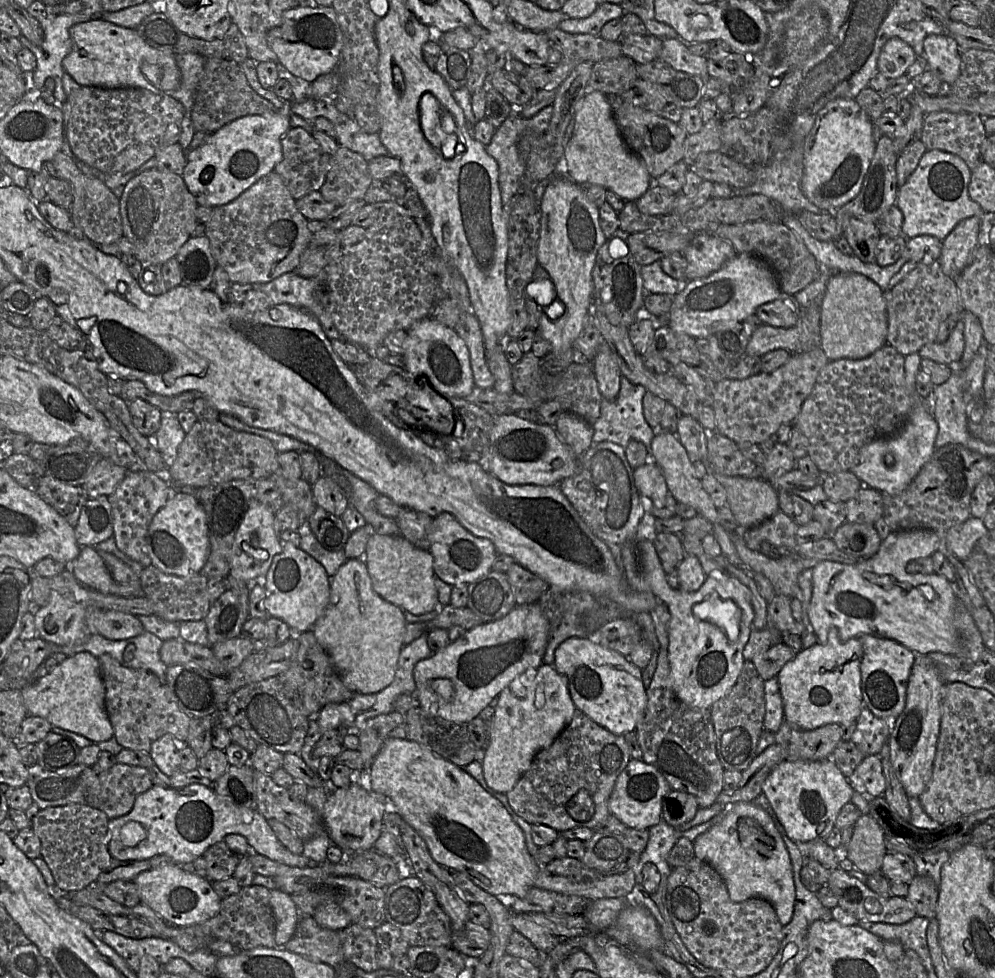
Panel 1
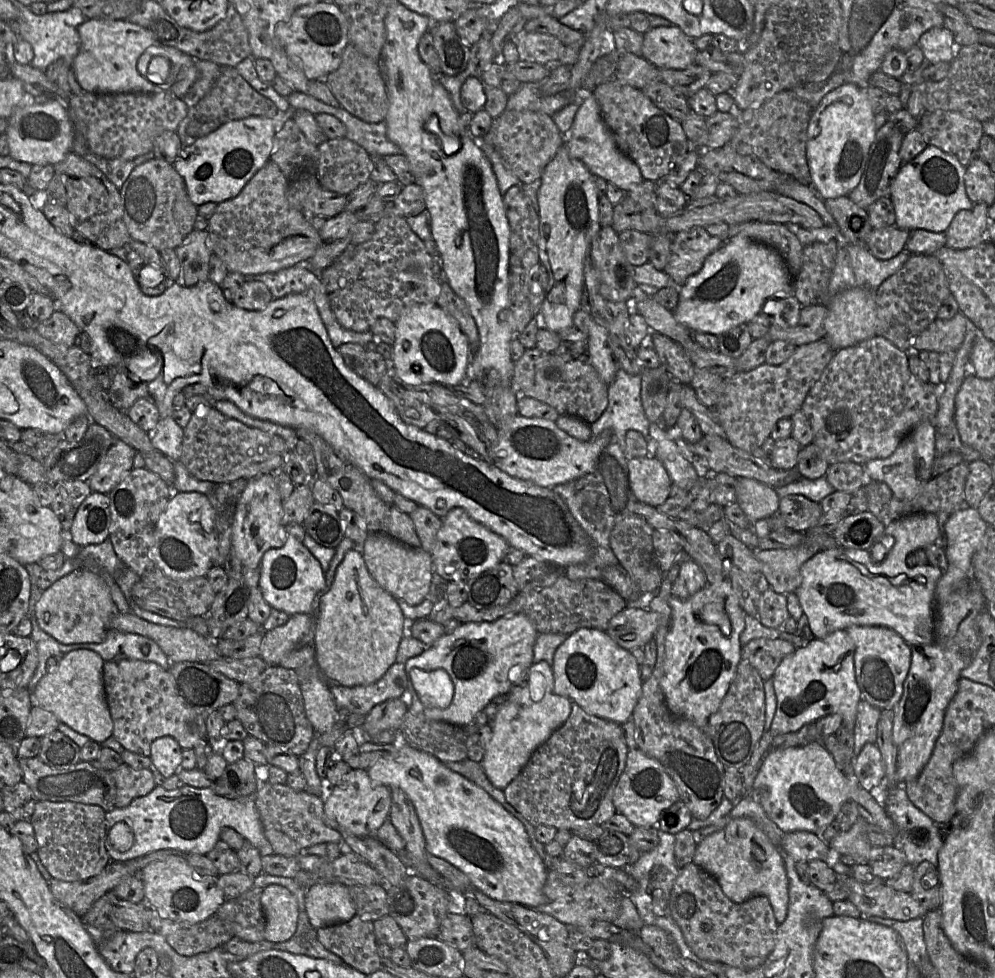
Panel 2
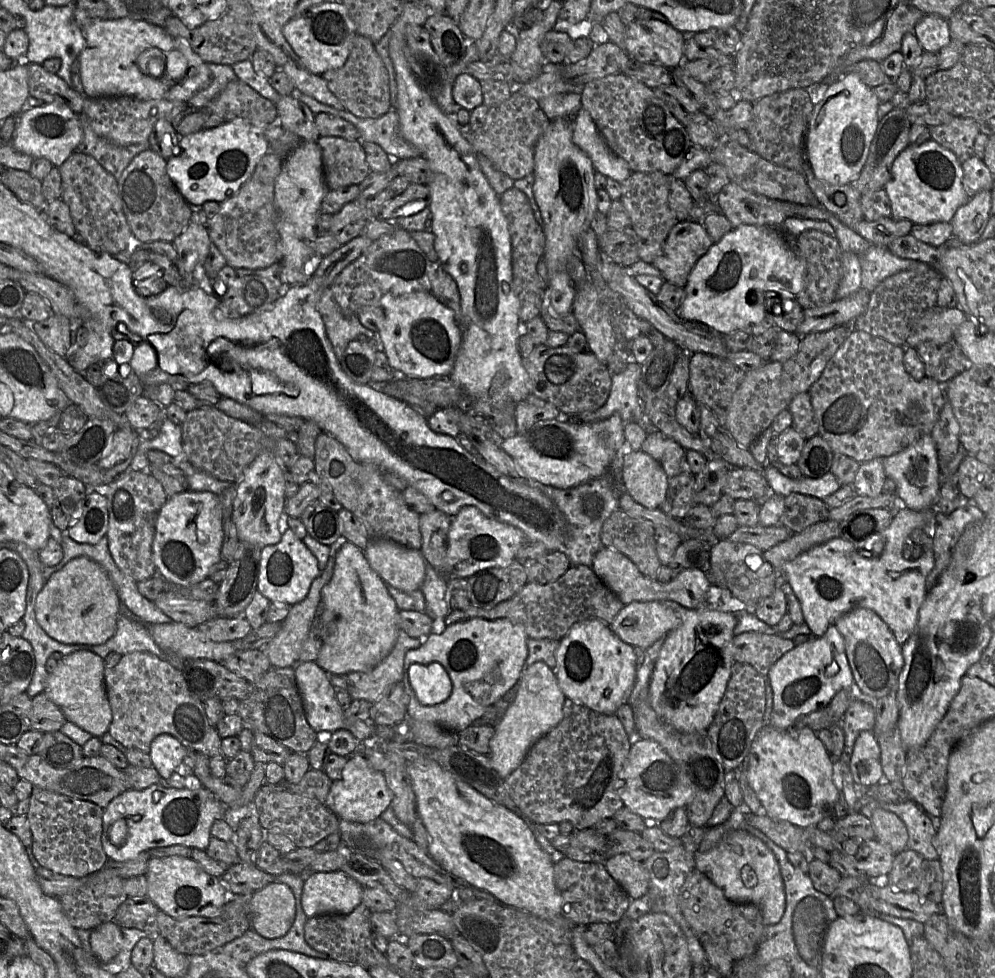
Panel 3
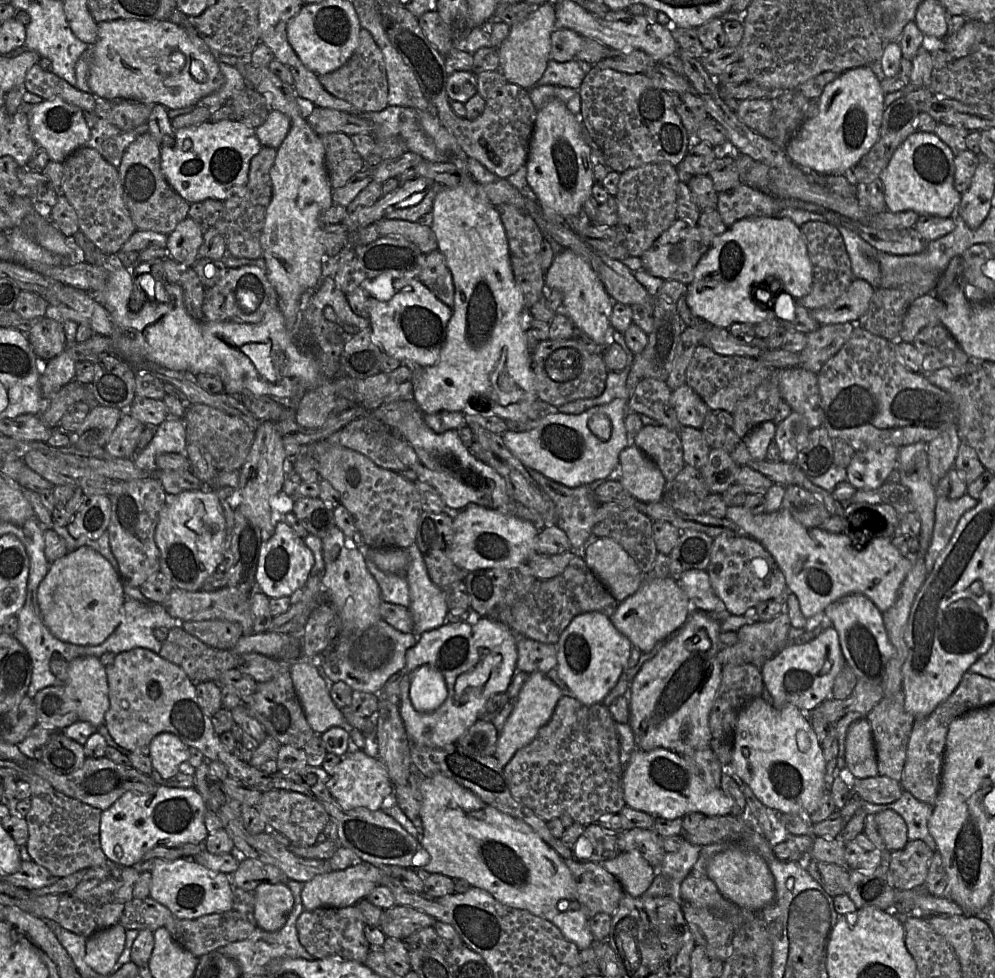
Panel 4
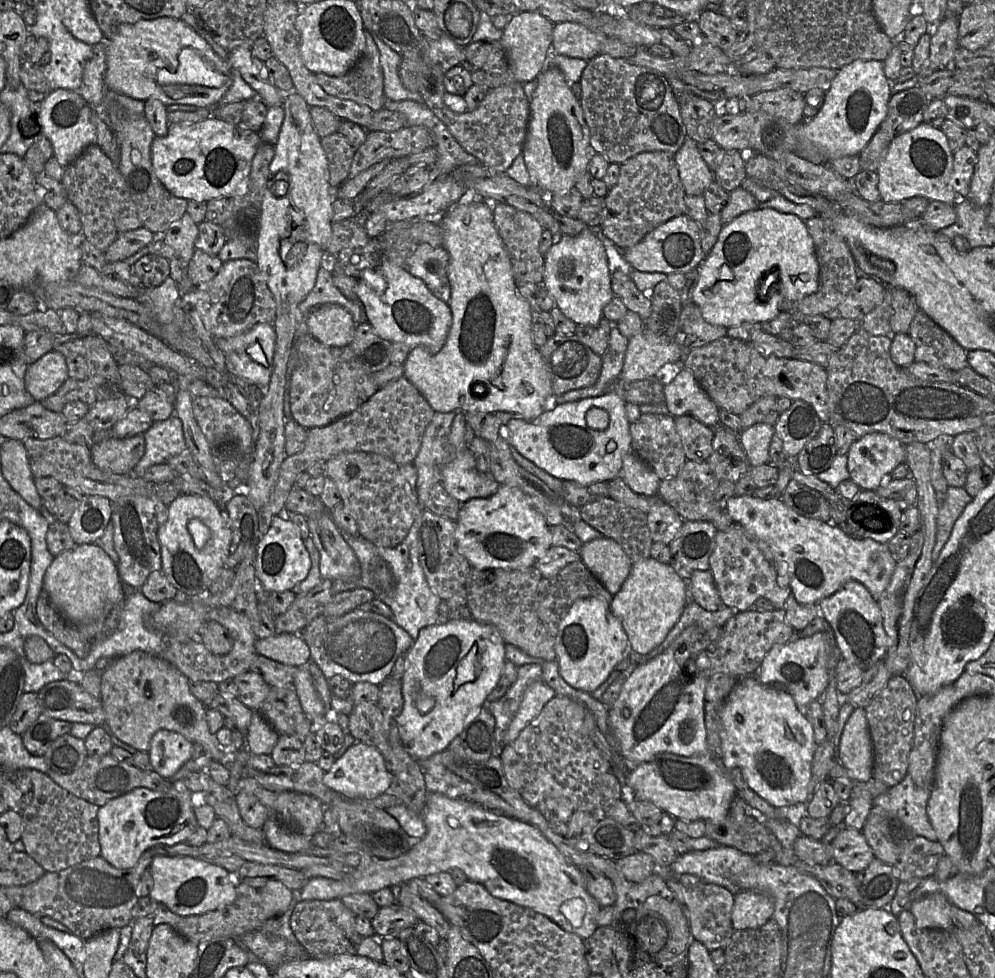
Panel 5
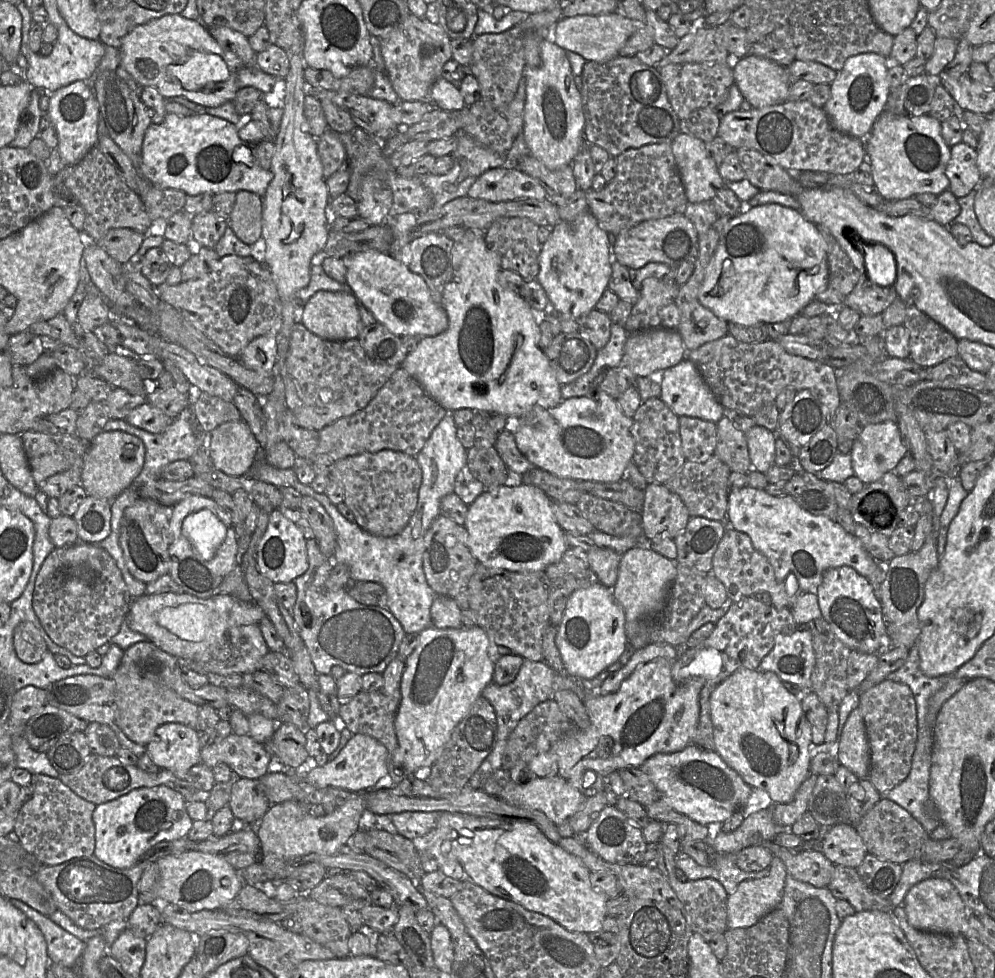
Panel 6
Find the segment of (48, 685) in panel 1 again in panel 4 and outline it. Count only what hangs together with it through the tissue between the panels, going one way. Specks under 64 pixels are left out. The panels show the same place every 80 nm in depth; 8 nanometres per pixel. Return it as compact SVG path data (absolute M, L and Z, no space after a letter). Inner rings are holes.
M82 656L69 662L68 676L62 683L67 695L75 703L79 721L88 722L95 728L104 724L105 714L110 707L106 668L94 656Z

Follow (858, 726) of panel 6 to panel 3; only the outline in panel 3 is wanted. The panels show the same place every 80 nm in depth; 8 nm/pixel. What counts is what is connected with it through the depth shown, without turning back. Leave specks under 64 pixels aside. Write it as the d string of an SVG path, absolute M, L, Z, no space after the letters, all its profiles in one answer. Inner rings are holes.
M862 731L857 737L850 768L854 781L864 788L869 788L884 779L880 748L874 731Z

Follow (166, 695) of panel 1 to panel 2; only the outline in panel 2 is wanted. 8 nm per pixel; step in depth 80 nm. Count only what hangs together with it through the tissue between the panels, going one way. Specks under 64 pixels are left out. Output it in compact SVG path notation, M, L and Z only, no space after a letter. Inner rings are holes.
M125 659L120 663L106 661L103 666L103 683L107 705L113 721L113 737L125 750L150 757L151 744L163 737L173 737L182 749L193 749L207 738L206 715L195 712L178 693L169 670L154 662Z

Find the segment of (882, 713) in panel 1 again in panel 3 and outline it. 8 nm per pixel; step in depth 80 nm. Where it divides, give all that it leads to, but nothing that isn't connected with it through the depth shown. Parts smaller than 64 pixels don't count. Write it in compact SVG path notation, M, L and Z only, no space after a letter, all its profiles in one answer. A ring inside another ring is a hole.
M859 607L838 617L834 625L844 638L846 655L859 689L875 699L897 691L904 657L902 644L887 623L873 610Z

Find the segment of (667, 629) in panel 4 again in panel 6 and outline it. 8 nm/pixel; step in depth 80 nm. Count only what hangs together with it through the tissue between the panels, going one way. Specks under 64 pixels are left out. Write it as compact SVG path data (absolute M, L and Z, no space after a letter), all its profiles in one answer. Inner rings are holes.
M646 544L630 548L620 557L618 578L612 589L616 602L623 608L626 618L627 642L635 649L644 647L648 637L643 619L652 611L663 608L668 590L677 576L677 564Z

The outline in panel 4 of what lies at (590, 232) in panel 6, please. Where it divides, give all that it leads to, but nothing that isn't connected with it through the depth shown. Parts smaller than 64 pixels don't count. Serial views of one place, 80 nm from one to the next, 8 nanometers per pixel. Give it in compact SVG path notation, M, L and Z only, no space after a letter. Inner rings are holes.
M559 249L545 272L544 284L547 289L557 289L562 294L564 313L571 319L574 327L583 330L594 342L609 346L615 329L611 326L613 300L591 266L570 250Z

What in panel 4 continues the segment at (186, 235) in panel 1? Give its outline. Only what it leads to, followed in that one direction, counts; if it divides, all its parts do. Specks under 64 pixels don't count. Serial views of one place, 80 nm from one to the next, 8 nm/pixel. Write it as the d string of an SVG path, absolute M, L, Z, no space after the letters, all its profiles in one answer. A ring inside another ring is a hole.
M148 132L127 147L118 171L123 199L137 230L168 235L188 217L190 204L167 182L161 170L160 146Z

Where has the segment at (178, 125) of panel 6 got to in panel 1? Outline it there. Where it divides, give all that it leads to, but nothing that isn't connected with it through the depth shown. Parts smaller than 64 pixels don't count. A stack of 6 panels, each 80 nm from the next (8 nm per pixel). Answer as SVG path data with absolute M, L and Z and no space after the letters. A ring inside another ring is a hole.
M291 102L275 113L247 115L238 118L212 133L198 148L186 152L182 178L199 206L216 207L232 202L260 178L274 171L283 158L282 138L291 128Z

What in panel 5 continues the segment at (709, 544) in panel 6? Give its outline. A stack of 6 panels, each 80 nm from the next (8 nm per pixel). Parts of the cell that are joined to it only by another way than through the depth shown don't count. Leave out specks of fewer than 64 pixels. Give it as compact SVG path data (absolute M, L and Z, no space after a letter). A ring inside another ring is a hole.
M685 521L678 535L669 544L671 565L682 579L689 579L696 570L710 569L709 559L715 548L718 530L708 521Z

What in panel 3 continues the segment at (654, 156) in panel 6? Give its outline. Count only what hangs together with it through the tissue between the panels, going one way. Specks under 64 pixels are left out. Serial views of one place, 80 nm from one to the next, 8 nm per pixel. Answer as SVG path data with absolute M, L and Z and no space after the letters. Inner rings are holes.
M632 172L621 183L620 201L631 220L631 228L637 235L639 259L653 263L662 254L664 243L672 227L678 222L669 205L671 176L662 172Z

